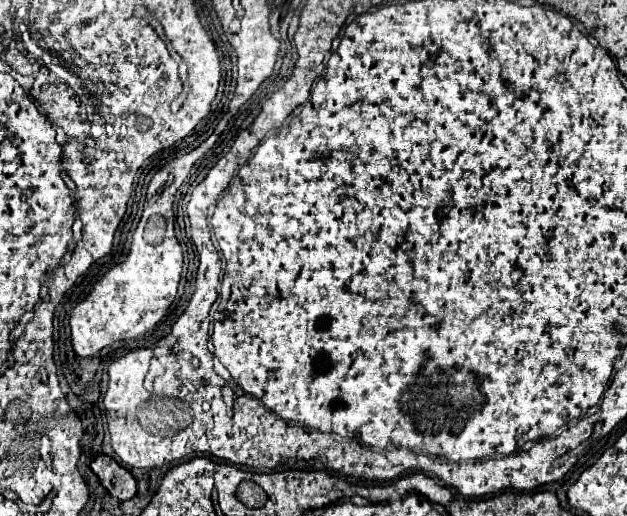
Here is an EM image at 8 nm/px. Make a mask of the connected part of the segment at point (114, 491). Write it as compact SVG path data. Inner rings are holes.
M98 455L90 467L112 497L132 499L138 493L138 481L134 479L134 475L112 457Z

